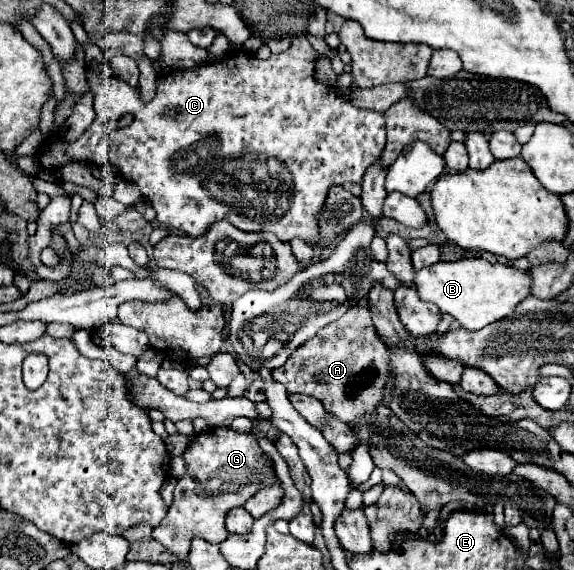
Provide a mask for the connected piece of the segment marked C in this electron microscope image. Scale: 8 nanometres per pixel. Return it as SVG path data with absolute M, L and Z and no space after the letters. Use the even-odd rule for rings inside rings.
M299 35L299 37L293 37L291 46L287 50L272 54L263 61L257 57L229 57L223 63L207 63L207 65L199 65L195 69L175 71L173 75L161 75L156 79L157 93L155 93L153 101L149 101L149 103L145 103L141 99L139 85L131 87L127 81L123 81L115 75L109 77L105 73L97 73L93 69L87 69L85 75L87 75L89 89L93 93L93 107L95 107L93 123L75 141L65 141L59 131L51 133L43 141L43 147L39 149L39 163L43 169L55 169L55 171L59 171L63 165L73 163L73 161L87 161L91 165L115 165L123 173L123 179L135 183L139 187L141 195L153 205L153 209L157 211L157 221L161 225L165 225L169 229L177 229L189 237L201 237L207 233L211 223L215 223L219 219L227 219L229 223L233 223L235 227L239 227L243 231L271 231L281 241L291 241L293 237L299 237L305 243L313 245L317 241L317 219L315 217L325 203L329 187L341 185L345 181L361 183L365 169L375 161L375 157L381 157L383 147L385 147L385 117L377 111L357 109L351 101L343 101L343 97L339 97L339 93L333 87L319 83L313 77L315 59L317 59L317 53L309 45L307 37ZM125 113L133 113L135 119L129 127L121 129L117 125L117 119Z

